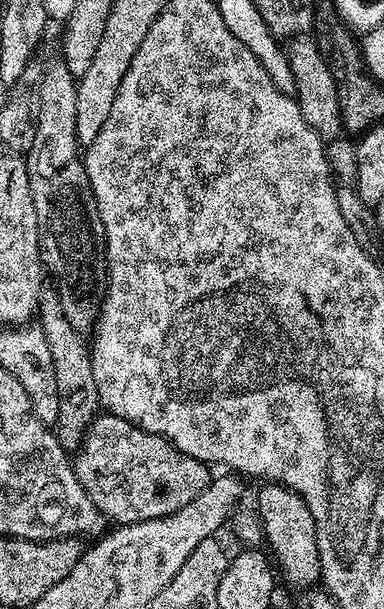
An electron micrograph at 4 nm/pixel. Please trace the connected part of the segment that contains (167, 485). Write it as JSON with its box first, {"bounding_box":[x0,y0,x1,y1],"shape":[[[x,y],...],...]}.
{"bounding_box":[78,414,210,525],"shape":[[[111,414],[97,415],[94,427],[86,440],[81,462],[78,468],[79,480],[89,496],[90,502],[100,511],[101,517],[108,516],[117,525],[141,524],[147,520],[162,520],[167,516],[182,510],[184,506],[201,495],[210,481],[210,468],[202,460],[190,458],[182,450],[178,450],[164,436],[156,436],[153,432],[146,432],[137,428],[130,421],[121,416]]]}

